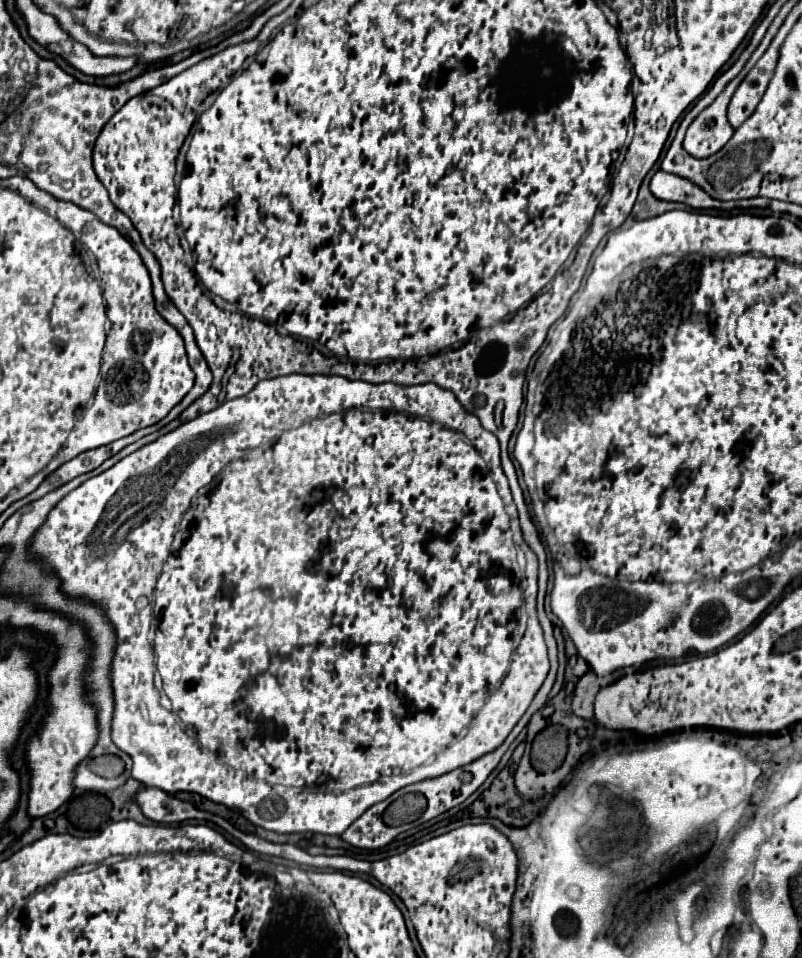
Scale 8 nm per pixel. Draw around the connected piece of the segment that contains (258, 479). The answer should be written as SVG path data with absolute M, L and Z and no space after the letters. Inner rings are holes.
M289 375L285 379L269 379L269 381L261 381L257 383L247 395L231 399L227 403L223 403L221 407L199 415L197 419L183 423L181 427L177 427L175 431L159 437L157 441L141 447L139 451L127 455L125 459L121 459L117 465L113 465L111 469L103 471L97 477L87 479L83 485L79 485L77 489L73 489L69 495L65 495L65 499L61 499L47 515L45 523L35 531L35 535L29 539L29 547L27 547L29 555L33 561L41 563L43 569L51 569L59 581L61 581L61 591L67 593L71 599L79 599L83 603L95 603L103 615L109 619L109 623L113 625L115 631L115 655L111 661L111 669L109 669L109 679L111 679L111 687L113 687L113 699L115 699L115 709L113 709L113 719L111 719L111 739L113 743L127 753L133 759L133 767L131 767L131 777L139 783L143 783L145 787L157 787L165 793L179 793L179 791L189 791L189 793L197 793L201 797L207 797L215 803L221 803L233 811L239 811L243 817L247 817L253 825L259 825L263 829L275 831L280 834L291 833L305 833L311 831L313 834L323 835L341 835L355 819L359 819L371 805L387 799L389 795L393 795L395 791L399 791L401 787L407 787L411 783L423 781L423 779L433 779L433 777L441 777L443 773L455 771L459 767L465 767L473 761L477 761L479 757L487 755L489 751L495 751L511 733L511 729L517 725L517 721L523 717L523 713L527 711L527 707L531 705L535 693L539 691L541 683L545 681L547 673L549 673L549 659L547 659L547 645L543 639L543 629L539 623L537 615L537 594L538 594L538 559L534 552L529 548L523 539L517 507L513 501L512 494L509 493L509 485L507 485L507 477L503 469L501 469L501 461L499 461L499 441L493 433L489 433L487 429L481 427L477 415L469 413L459 401L457 397L447 391L441 389L439 385L433 383L425 383L425 385L397 385L397 383L381 383L381 385L371 385L365 381L345 381L341 377L325 377L325 375ZM201 487L205 487L205 495L195 495ZM447 543L449 543L449 551L453 547L453 553L449 553L449 567L447 567ZM152 593L150 604L151 607L137 607L137 601L143 599L145 595ZM527 613L527 621L523 623L523 615ZM155 662L157 668L157 676L162 680L162 687L160 690L161 699L160 704L168 711L165 711L159 705L159 691L153 685L153 673L155 673ZM181 721L187 729L193 731L193 735L189 735L185 731L185 727L181 727Z

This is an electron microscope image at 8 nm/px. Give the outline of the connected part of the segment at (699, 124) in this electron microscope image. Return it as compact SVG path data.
M747 61L741 73L721 91L721 95L693 119L683 139L683 147L689 155L709 157L717 153L723 147L723 143L729 141L729 137L733 135L733 127L729 127L729 121L725 119L725 107L729 105L733 91L741 83L741 77L749 73L749 69L751 61Z

